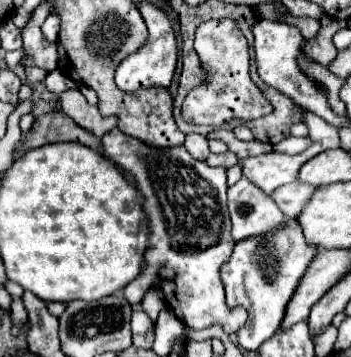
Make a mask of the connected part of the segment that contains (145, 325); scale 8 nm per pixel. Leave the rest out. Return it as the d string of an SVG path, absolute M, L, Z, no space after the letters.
M134 308L134 318L132 318L132 334L146 334L152 330L152 320L146 316L142 308Z

